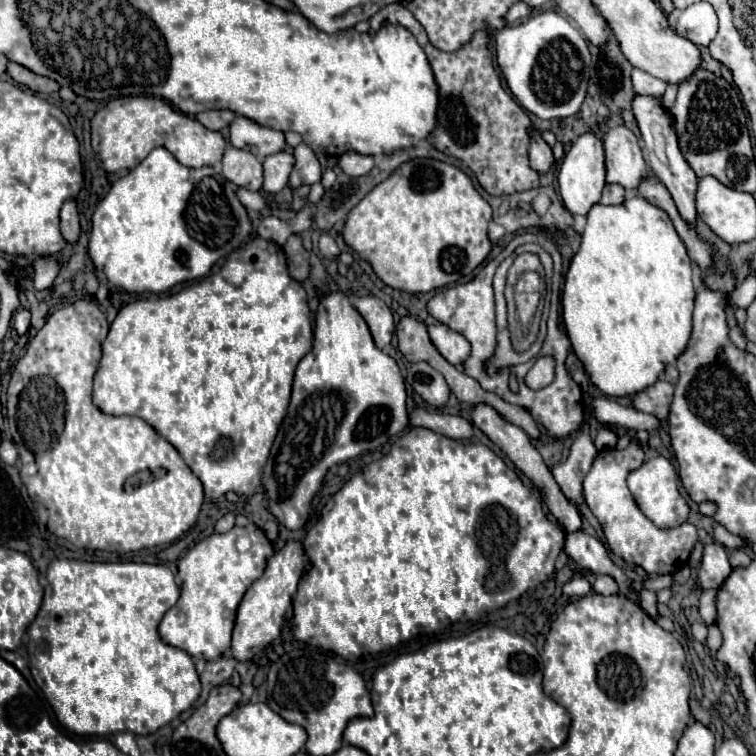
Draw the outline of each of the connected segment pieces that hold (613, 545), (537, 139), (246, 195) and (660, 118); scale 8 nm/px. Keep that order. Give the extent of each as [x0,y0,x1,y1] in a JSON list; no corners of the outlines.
[[583,441,699,573],[529,127,553,173],[237,189,269,209],[633,95,697,225]]

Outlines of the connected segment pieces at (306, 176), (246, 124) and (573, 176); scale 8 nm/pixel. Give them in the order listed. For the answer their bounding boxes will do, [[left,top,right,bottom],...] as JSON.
[[289,143,323,191],[229,117,285,159],[557,133,605,215]]

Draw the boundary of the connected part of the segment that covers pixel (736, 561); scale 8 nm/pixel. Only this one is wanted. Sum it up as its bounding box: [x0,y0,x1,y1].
[729,549,751,570]

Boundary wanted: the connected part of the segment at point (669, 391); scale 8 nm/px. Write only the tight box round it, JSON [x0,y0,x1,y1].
[633,379,673,423]

